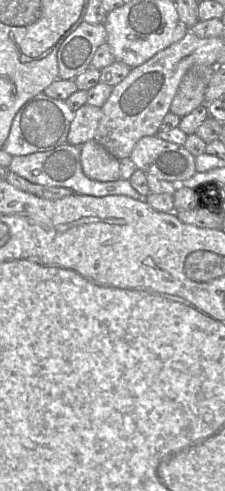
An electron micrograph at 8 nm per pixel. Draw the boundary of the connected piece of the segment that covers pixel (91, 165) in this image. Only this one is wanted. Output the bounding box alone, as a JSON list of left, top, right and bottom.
[80,141,120,182]

